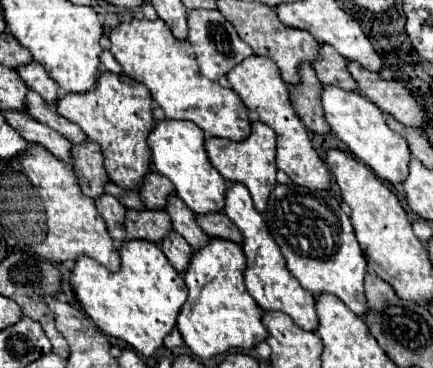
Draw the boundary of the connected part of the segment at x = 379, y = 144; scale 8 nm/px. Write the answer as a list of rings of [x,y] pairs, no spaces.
[[[323,85],[321,105],[331,131],[351,149],[357,159],[361,159],[369,169],[373,169],[377,177],[389,181],[391,185],[403,183],[403,179],[407,177],[407,163],[411,159],[407,141],[387,127],[383,113],[371,101],[367,101],[359,93],[351,93],[335,85]]]

